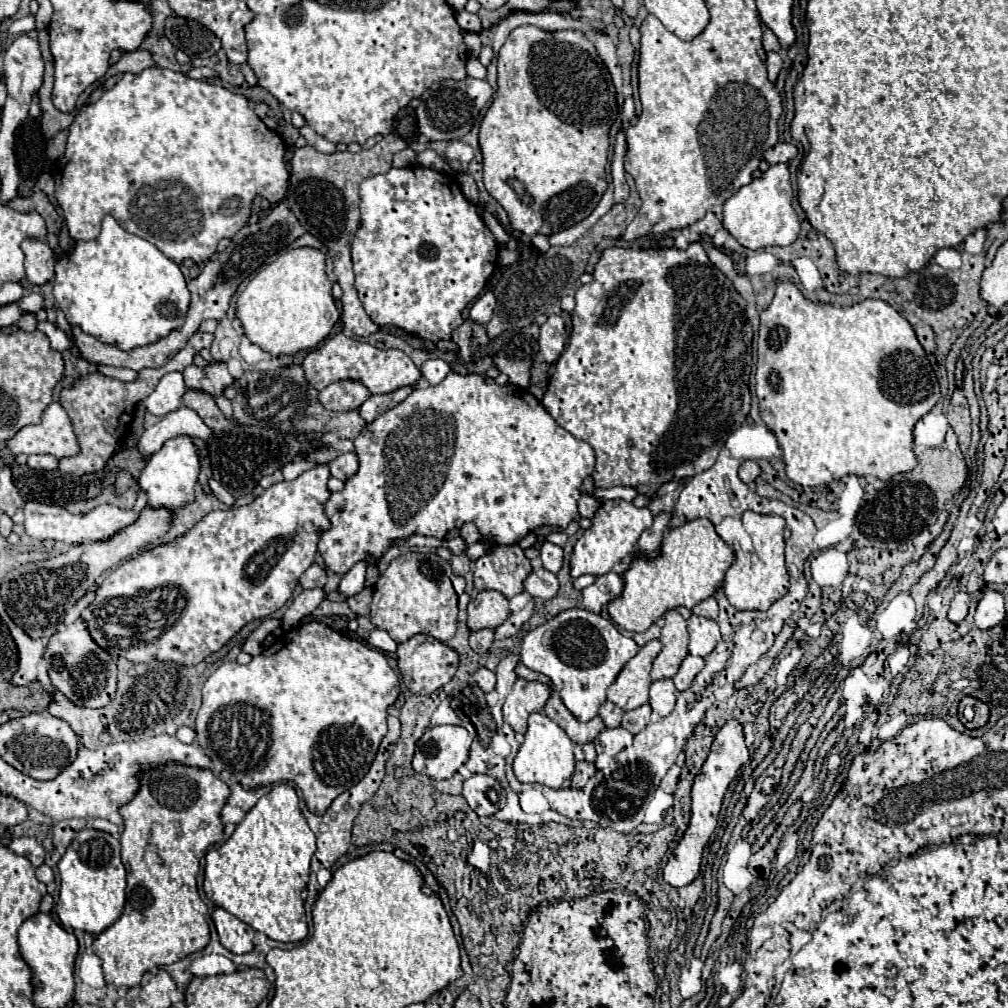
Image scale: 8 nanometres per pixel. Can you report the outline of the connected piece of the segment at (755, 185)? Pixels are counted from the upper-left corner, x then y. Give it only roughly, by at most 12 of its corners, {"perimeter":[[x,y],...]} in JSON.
{"perimeter":[[787,164],[769,166],[723,204],[745,248],[799,234]]}

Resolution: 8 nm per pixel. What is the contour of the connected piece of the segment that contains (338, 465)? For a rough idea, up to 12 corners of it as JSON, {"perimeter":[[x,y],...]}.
{"perimeter":[[353,452],[335,458],[329,468],[339,480],[351,478],[357,468]]}

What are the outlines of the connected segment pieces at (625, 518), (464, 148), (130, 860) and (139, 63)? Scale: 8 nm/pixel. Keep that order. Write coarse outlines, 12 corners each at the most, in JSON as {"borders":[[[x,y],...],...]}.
{"borders":[[[605,500],[571,554],[571,578],[601,576],[651,528],[649,508]],[[451,140],[445,156],[471,162],[475,152],[461,140]],[[179,762],[123,816],[127,904],[93,942],[117,988],[209,944],[201,856],[229,786]],[[149,50],[122,54],[109,76],[119,72],[139,74],[145,68],[155,68]]]}

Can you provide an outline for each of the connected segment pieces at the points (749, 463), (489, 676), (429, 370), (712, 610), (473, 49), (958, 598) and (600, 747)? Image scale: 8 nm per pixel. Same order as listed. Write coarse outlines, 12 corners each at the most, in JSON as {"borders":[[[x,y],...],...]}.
{"borders":[[[745,460],[739,478],[745,484],[755,482],[761,468],[755,460]],[[479,668],[473,674],[483,692],[495,688],[495,672]],[[441,358],[427,360],[421,374],[429,384],[439,384],[451,372]],[[711,598],[699,602],[693,614],[715,620],[717,600]],[[465,32],[467,52],[477,56],[481,52],[481,40],[475,32]],[[957,592],[951,600],[949,620],[961,622],[967,616],[969,596]],[[605,728],[595,740],[597,754],[619,754],[631,746],[625,728]]]}

